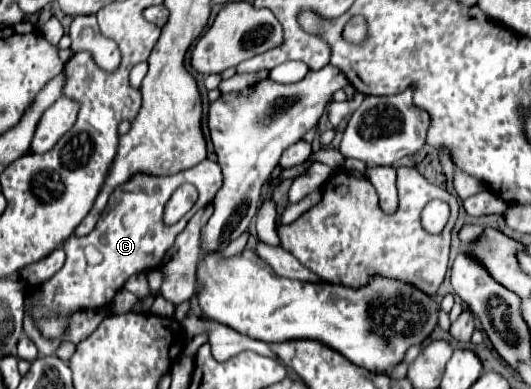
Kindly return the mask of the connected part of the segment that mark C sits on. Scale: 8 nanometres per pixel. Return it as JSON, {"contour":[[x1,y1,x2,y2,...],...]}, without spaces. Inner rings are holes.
{"contour":[[204,159,192,169,184,169,176,175,144,175,136,173,132,179,128,179,124,185,114,189,110,195,110,201,100,215,96,227,86,237,68,237,62,243,62,249,66,253,66,261,58,273,54,273,48,281,44,281,40,287,30,289,24,299,24,311,32,317,36,323,36,329,46,339,64,339,68,331,68,321,72,313,84,311,84,309,104,309,110,307,114,295,122,289,124,281,130,275,146,273,160,267,160,259,164,259,164,251,172,247,176,241,176,235,186,227,190,217,208,205,216,191,222,187,222,171,216,161],[184,183,192,183,198,189,198,201,194,207,172,227,166,227,162,223,162,211,168,203,170,195],[94,247,100,255,100,263,90,263,86,257,86,251]]}

